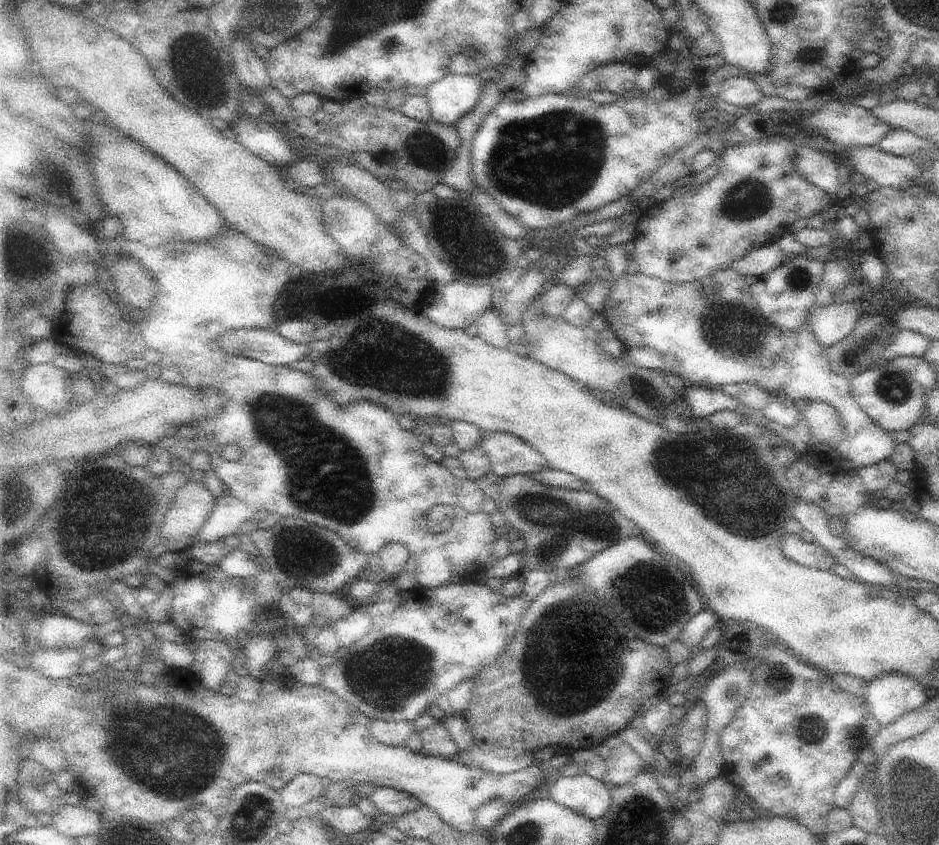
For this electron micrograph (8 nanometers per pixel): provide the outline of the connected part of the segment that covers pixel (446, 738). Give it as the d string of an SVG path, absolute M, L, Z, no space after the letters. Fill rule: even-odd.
M438 720L429 727L419 731L423 742L421 752L425 755L458 760L458 745L452 740L450 733L445 727L444 720Z

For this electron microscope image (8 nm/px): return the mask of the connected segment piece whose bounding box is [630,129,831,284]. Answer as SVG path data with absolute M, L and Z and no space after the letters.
M783 129L780 134L760 140L741 140L731 143L728 148L722 152L720 165L716 175L706 182L698 185L686 185L683 187L674 187L673 196L665 201L657 201L650 206L643 208L643 212L636 221L636 232L631 241L631 258L636 261L638 272L649 277L658 277L663 281L672 281L673 283L691 283L694 281L702 284L712 280L717 270L733 268L734 264L744 258L751 250L764 246L766 243L776 243L782 236L785 236L793 229L793 222L797 219L808 219L814 216L815 212L824 212L830 208L830 195L821 188L814 186L809 180L806 180L795 168L795 142L788 139L788 135Z

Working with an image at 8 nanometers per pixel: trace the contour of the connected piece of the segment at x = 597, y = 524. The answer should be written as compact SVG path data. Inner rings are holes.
M490 471L477 483L486 498L494 500L495 511L506 517L507 528L514 526L522 536L526 548L522 552L522 568L542 566L542 556L550 566L544 570L566 568L572 571L587 563L595 554L614 546L622 539L642 535L642 527L626 518L613 504L600 498L594 491L570 490L547 485L534 475L518 473L511 477L498 476Z

